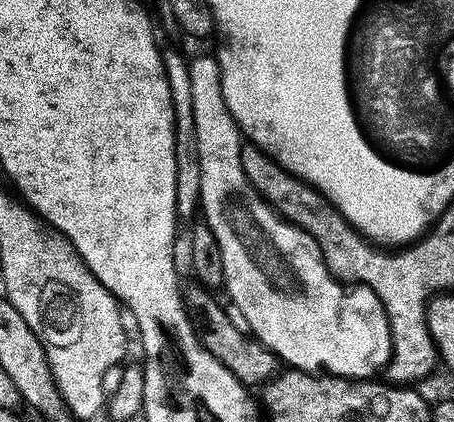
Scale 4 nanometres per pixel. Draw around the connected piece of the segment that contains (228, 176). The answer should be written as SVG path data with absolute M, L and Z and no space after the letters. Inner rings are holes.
M207 55L200 59L192 58L189 81L193 89L193 125L196 127L200 155L201 219L217 237L223 262L223 287L239 310L238 318L245 324L246 330L288 368L360 381L378 376L375 374L378 371L380 374L391 362L392 349L391 326L377 293L362 285L344 285L336 279L323 260L323 248L317 240L308 231L284 219L245 177L245 169L241 169L244 140L239 124L225 105L219 84L218 62Z

